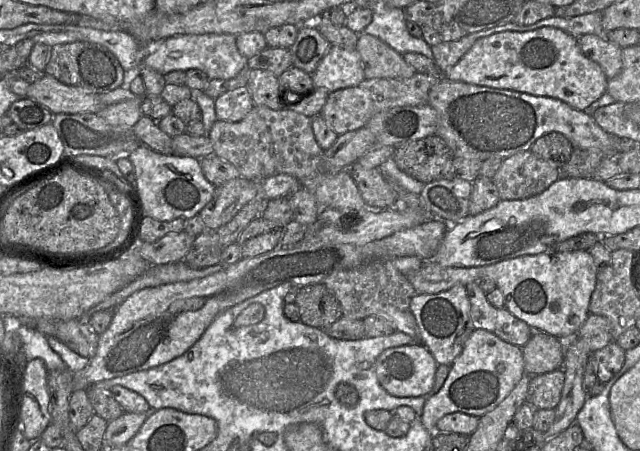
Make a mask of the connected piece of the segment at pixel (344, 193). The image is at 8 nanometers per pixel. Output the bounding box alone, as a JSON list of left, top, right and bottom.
[207,105,367,226]

